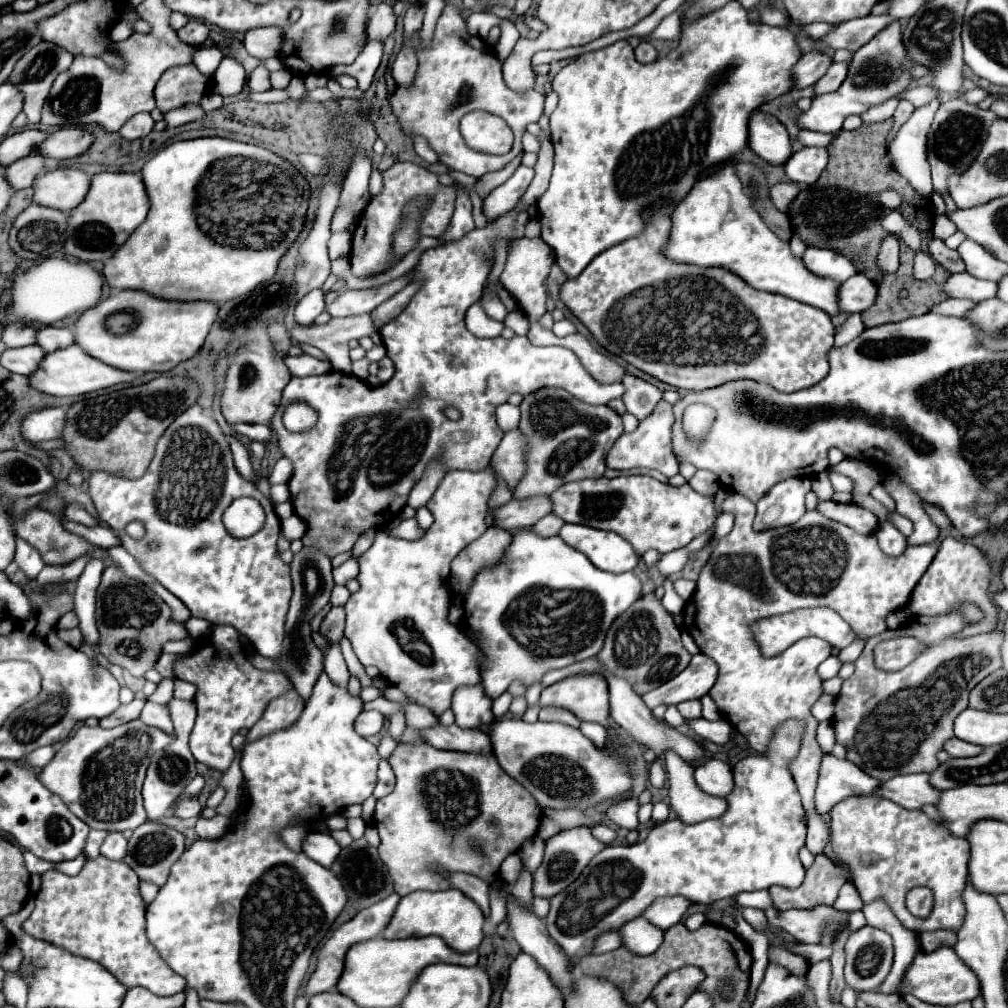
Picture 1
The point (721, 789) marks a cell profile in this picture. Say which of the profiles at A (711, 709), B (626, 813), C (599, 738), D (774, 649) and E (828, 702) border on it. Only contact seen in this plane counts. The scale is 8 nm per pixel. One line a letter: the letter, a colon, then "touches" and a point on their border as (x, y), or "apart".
A: apart
B: apart
C: apart
D: apart
E: apart

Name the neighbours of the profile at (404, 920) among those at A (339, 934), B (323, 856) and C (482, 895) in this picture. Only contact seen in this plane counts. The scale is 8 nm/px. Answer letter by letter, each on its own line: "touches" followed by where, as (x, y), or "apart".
A: touches (392, 917)
B: apart
C: touches (471, 899)

